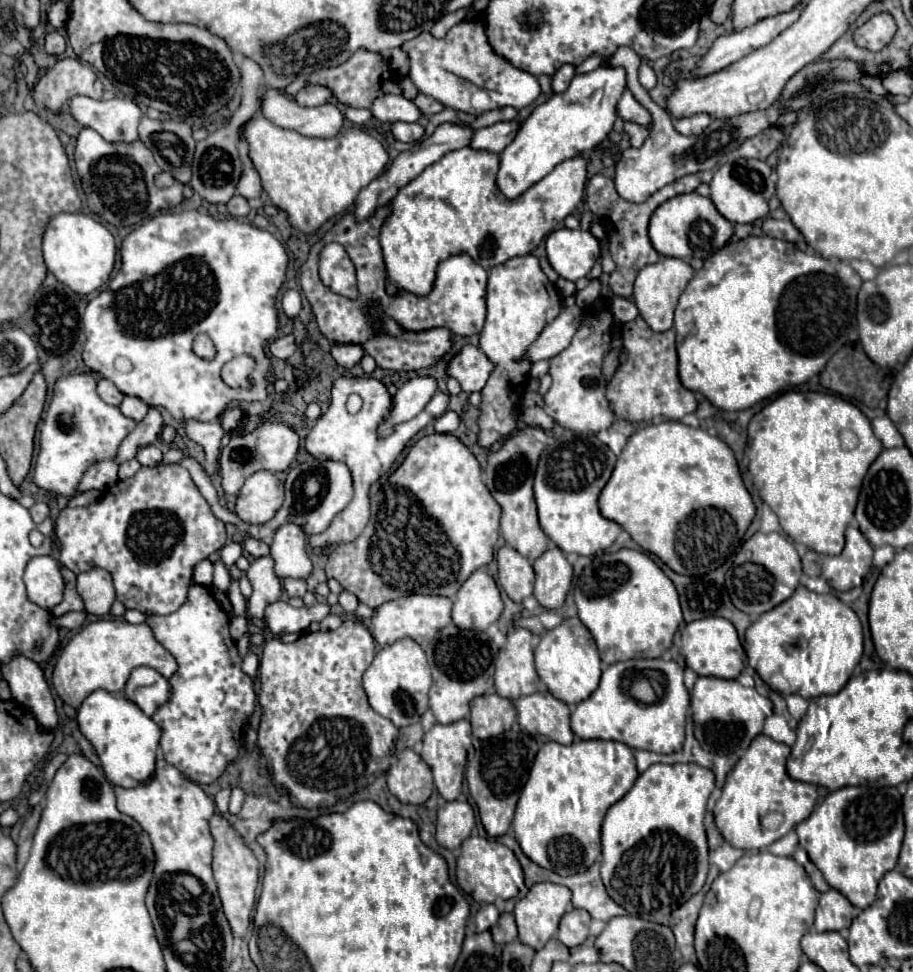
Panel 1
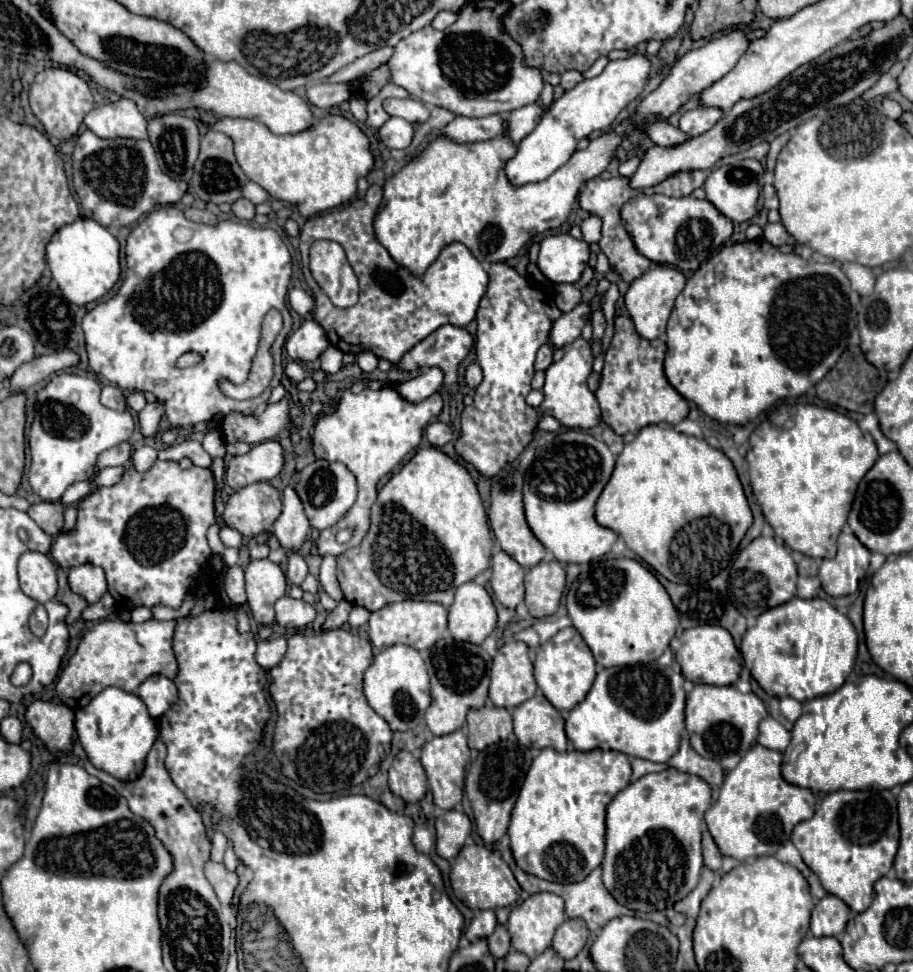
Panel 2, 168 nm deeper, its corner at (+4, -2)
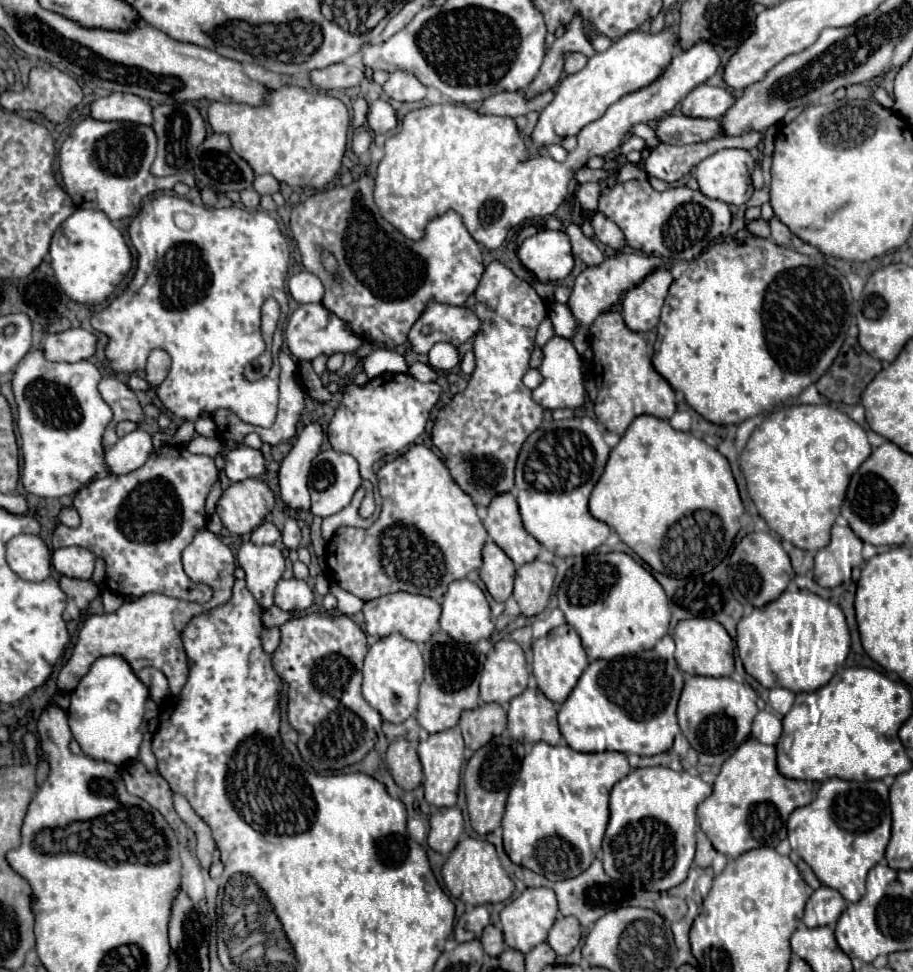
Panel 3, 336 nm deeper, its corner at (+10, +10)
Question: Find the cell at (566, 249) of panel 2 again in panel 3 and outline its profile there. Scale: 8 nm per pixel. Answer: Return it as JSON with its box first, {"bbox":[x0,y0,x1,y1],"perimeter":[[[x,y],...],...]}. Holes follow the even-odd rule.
{"bbox":[517,230,573,282],"perimeter":[[[543,230],[525,238],[517,250],[517,258],[541,282],[563,280],[573,270],[571,242],[563,230]]]}

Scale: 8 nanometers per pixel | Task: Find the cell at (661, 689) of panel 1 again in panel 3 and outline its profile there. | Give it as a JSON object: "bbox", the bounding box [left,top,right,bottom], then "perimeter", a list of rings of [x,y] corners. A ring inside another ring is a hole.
{"bbox":[559,650,683,756],"perimeter":[[[647,650],[647,652],[635,654],[635,656],[621,656],[621,658],[613,658],[613,660],[595,660],[595,662],[591,662],[587,666],[587,670],[579,678],[579,682],[573,688],[573,692],[569,694],[569,698],[561,704],[561,708],[559,708],[559,730],[561,730],[563,738],[565,738],[565,742],[577,752],[607,752],[607,750],[611,750],[611,752],[637,754],[637,756],[655,756],[655,754],[667,752],[673,746],[675,734],[679,732],[679,724],[677,724],[677,714],[675,712],[677,712],[677,700],[679,700],[681,688],[683,688],[683,674],[677,668],[675,660],[665,660],[655,650]]]}

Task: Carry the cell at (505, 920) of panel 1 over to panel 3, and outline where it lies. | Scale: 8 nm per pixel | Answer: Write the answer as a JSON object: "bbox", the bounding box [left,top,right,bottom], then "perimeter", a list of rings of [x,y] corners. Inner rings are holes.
{"bbox":[481,924,505,956],"perimeter":[[[489,924],[481,936],[481,944],[483,944],[483,950],[489,954],[489,956],[499,956],[503,950],[505,950],[505,942],[503,942],[503,934],[493,926]]]}

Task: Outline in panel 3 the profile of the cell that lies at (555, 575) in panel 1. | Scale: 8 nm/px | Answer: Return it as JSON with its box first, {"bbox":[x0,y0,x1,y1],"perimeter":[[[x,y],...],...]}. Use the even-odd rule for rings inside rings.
{"bbox":[513,560,555,616],"perimeter":[[[533,560],[517,568],[513,598],[517,600],[523,616],[535,616],[549,604],[555,580],[555,566]]]}

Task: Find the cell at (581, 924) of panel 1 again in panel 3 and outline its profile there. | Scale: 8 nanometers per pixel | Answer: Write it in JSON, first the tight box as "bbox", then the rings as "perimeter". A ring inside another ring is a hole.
{"bbox":[547,916,581,956],"perimeter":[[[559,916],[553,928],[549,930],[547,944],[555,950],[557,956],[567,956],[571,954],[581,940],[581,924],[573,916]]]}

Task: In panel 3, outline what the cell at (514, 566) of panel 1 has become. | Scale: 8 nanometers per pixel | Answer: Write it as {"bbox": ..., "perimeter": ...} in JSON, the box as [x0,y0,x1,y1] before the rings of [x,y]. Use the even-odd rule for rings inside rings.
{"bbox":[479,540,515,602],"perimeter":[[[487,540],[483,546],[483,566],[479,576],[485,582],[487,592],[497,602],[505,602],[511,596],[515,566],[509,556],[497,544],[493,544],[493,540]]]}

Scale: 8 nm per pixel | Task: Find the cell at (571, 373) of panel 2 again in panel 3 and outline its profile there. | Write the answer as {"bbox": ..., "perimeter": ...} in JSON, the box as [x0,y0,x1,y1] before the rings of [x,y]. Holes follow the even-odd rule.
{"bbox":[533,336,585,410],"perimeter":[[[553,336],[545,346],[543,346],[543,364],[541,364],[541,374],[543,382],[533,390],[533,398],[537,404],[541,404],[547,410],[557,410],[557,408],[579,408],[585,402],[585,386],[583,386],[583,362],[573,348],[571,340],[565,340],[561,336]]]}

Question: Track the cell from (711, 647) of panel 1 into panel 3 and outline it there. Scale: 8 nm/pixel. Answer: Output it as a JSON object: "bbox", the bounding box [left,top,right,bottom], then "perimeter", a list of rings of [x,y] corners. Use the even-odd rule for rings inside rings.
{"bbox":[673,618,735,676],"perimeter":[[[691,618],[691,620],[681,620],[673,632],[673,640],[677,644],[675,650],[675,660],[679,668],[691,676],[731,676],[735,666],[733,666],[733,640],[727,634],[727,630],[711,620],[711,618]]]}

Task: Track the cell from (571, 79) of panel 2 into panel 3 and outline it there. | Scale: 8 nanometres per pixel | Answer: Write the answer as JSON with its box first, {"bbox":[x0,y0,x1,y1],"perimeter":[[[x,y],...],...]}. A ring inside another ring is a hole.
{"bbox":[565,52,587,74],"perimeter":[[[575,52],[575,54],[571,54],[571,56],[565,60],[565,72],[567,72],[567,74],[575,74],[575,72],[579,72],[581,68],[585,68],[585,64],[587,64],[587,56]]]}

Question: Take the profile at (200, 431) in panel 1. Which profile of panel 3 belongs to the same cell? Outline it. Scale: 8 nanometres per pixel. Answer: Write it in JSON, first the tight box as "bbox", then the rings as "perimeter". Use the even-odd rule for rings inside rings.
{"bbox":[195,418,217,438],"perimeter":[[[199,418],[195,422],[195,428],[197,428],[197,434],[201,434],[201,436],[207,436],[207,438],[217,436],[217,430],[215,430],[215,424],[211,418]]]}

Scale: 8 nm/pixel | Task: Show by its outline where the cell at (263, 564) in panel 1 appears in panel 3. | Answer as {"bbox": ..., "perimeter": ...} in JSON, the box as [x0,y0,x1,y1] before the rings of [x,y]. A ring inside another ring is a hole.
{"bbox":[237,542,285,608],"perimeter":[[[245,542],[237,552],[237,562],[245,570],[249,592],[261,608],[273,606],[273,592],[283,576],[285,558],[277,546]]]}

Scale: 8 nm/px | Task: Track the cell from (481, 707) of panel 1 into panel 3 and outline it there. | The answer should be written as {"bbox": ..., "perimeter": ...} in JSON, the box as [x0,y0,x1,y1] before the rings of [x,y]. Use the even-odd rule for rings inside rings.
{"bbox":[459,704,505,750],"perimeter":[[[481,704],[475,710],[461,714],[459,728],[463,730],[465,746],[477,750],[485,746],[493,736],[499,736],[505,730],[505,708],[499,704]]]}

